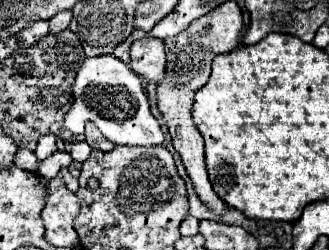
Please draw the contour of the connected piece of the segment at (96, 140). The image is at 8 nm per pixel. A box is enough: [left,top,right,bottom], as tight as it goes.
[86,124,114,152]

